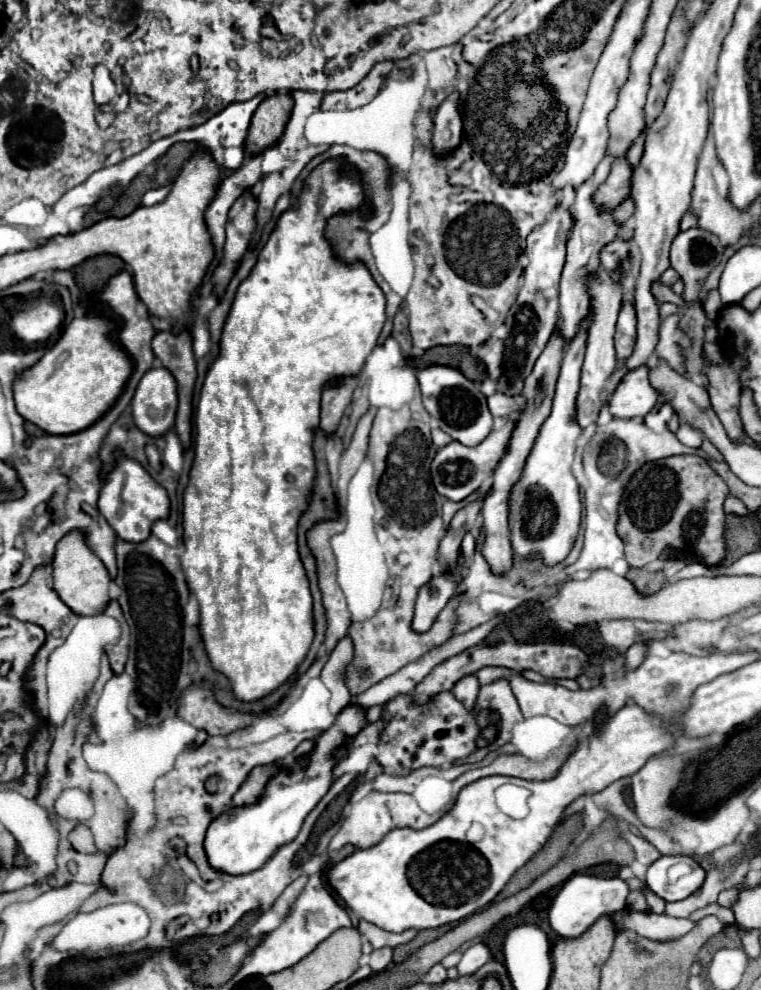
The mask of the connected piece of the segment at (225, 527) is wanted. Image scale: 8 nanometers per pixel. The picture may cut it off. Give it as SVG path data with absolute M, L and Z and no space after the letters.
M327 160L319 164L311 176L307 178L307 186L299 196L299 206L293 210L287 210L281 214L277 228L269 236L265 248L259 254L259 260L255 268L251 270L249 278L241 282L237 288L231 312L227 316L227 322L223 326L221 336L221 352L217 360L211 364L203 390L201 400L197 404L195 424L197 424L197 440L195 440L195 458L189 472L189 482L183 492L183 546L185 554L181 558L183 572L189 584L189 590L197 596L199 608L201 608L201 636L205 642L205 652L219 672L223 672L231 680L233 694L243 702L259 700L267 694L271 694L277 686L281 686L301 664L305 654L309 652L309 646L313 642L315 630L313 630L313 600L309 592L309 580L305 576L305 568L301 564L299 552L297 552L297 522L303 510L307 508L307 498L311 494L313 478L315 478L315 460L313 460L313 430L319 426L319 402L321 402L321 388L325 382L341 378L341 376L355 376L361 372L361 368L367 362L367 356L377 346L377 338L381 334L381 328L385 324L385 294L375 284L373 276L363 264L343 264L337 260L331 252L329 242L323 238L325 220L337 212L349 212L359 210L363 206L363 188L359 176L343 168L337 160Z

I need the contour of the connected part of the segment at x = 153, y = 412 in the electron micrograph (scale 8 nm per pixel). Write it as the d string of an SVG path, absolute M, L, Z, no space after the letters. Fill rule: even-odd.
M151 368L143 374L131 400L133 420L149 436L163 436L175 422L177 384L167 368Z

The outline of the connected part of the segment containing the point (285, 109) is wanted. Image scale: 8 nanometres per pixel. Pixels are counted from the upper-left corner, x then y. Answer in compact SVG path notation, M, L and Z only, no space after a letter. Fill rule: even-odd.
M273 94L267 96L255 110L249 126L249 134L245 140L245 150L251 156L261 154L265 148L275 144L293 110L293 98L291 94Z

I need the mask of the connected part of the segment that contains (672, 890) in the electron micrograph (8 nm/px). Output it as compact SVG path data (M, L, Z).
M661 856L647 868L647 886L665 902L691 896L705 880L705 870L689 856Z

